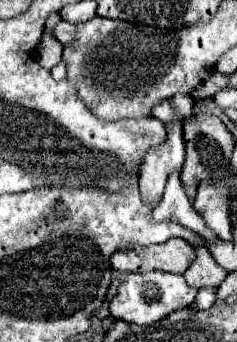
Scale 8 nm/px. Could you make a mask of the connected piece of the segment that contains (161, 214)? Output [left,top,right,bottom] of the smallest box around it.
[154,175,216,241]

